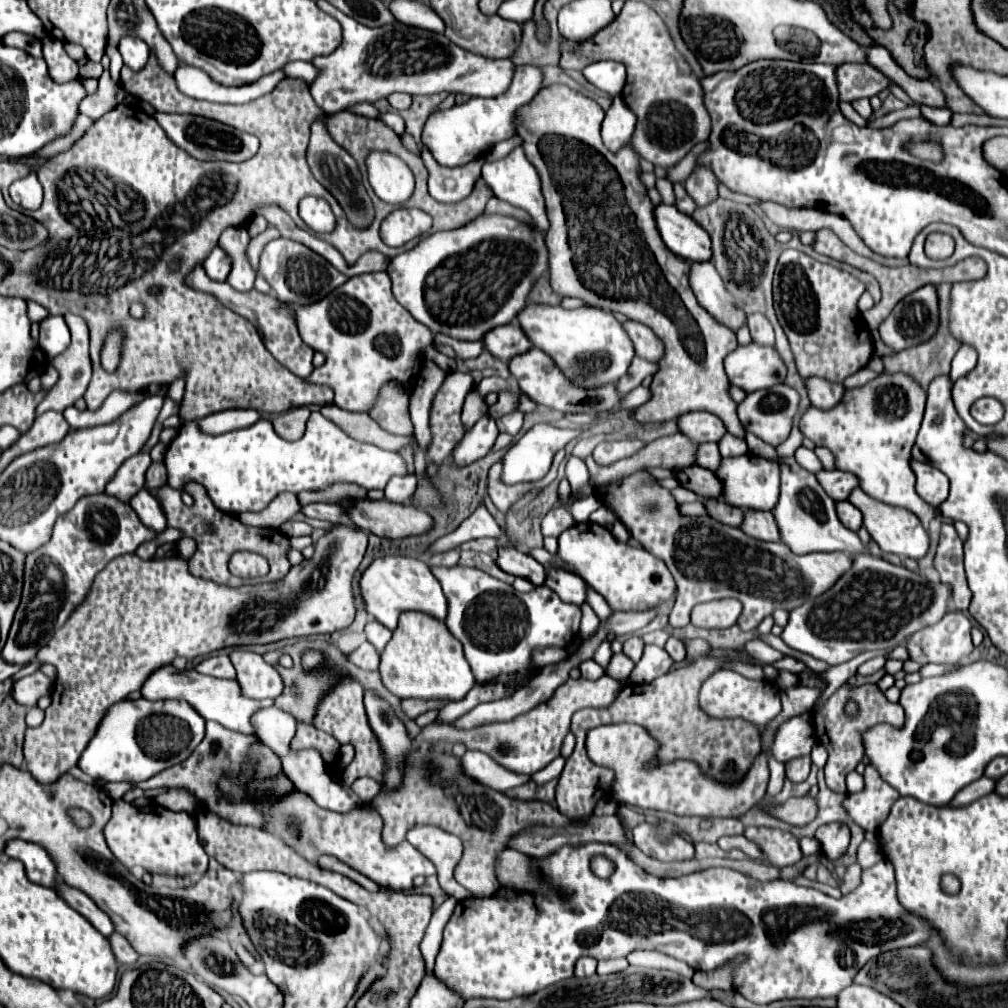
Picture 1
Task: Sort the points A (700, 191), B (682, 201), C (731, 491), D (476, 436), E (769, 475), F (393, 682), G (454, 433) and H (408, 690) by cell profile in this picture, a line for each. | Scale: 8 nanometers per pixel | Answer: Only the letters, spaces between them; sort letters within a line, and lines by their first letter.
A
B
C E
D
F H
G

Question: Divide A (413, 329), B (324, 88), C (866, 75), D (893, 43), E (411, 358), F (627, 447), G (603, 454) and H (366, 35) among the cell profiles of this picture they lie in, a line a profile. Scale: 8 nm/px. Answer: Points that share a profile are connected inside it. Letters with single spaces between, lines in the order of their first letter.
A E
B H
C
D
F G

